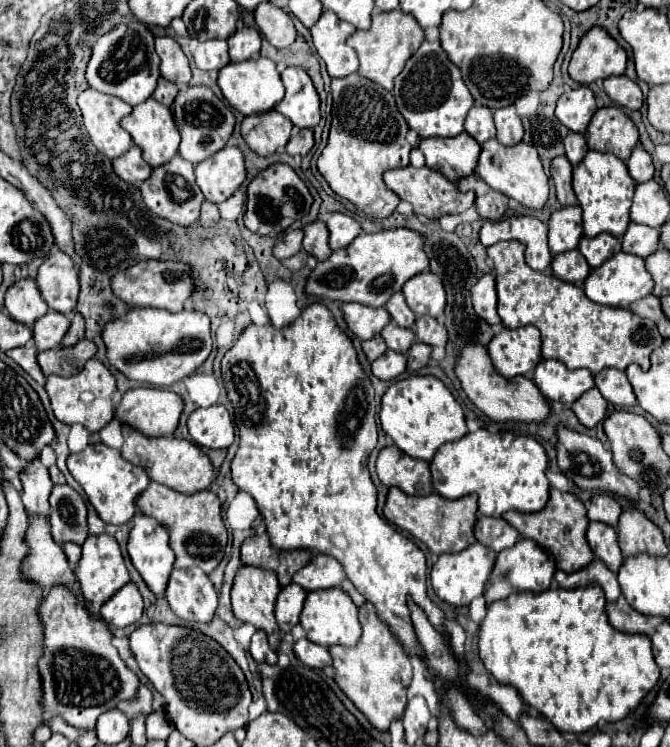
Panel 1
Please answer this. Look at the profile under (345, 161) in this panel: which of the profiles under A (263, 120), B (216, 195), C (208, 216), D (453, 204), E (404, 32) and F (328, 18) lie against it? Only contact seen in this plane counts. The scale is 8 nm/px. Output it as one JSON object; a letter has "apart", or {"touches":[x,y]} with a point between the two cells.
{"A":"apart","B":"apart","C":"apart","D":{"touches":[386,184]},"E":{"touches":[374,81]},"F":{"touches":[346,76]}}

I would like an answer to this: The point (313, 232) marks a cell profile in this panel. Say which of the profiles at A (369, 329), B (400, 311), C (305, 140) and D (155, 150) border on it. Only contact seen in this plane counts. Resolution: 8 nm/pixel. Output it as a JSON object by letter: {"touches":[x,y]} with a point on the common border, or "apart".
{"A":"apart","B":"apart","C":"apart","D":"apart"}

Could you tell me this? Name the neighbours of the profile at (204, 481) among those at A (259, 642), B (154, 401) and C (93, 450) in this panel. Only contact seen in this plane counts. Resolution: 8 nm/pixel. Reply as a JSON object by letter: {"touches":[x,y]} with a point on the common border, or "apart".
{"A":"apart","B":{"touches":[144,432]},"C":{"touches":[134,464]}}

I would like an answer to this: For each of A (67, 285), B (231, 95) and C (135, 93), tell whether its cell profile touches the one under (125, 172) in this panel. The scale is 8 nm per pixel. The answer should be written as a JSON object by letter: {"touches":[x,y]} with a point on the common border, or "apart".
{"A":"apart","B":"apart","C":"apart"}

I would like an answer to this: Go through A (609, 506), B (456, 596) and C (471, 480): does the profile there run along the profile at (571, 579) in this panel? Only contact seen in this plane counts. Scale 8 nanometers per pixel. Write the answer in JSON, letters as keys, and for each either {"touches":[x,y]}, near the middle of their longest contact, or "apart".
{"A":"apart","B":"apart","C":"apart"}

